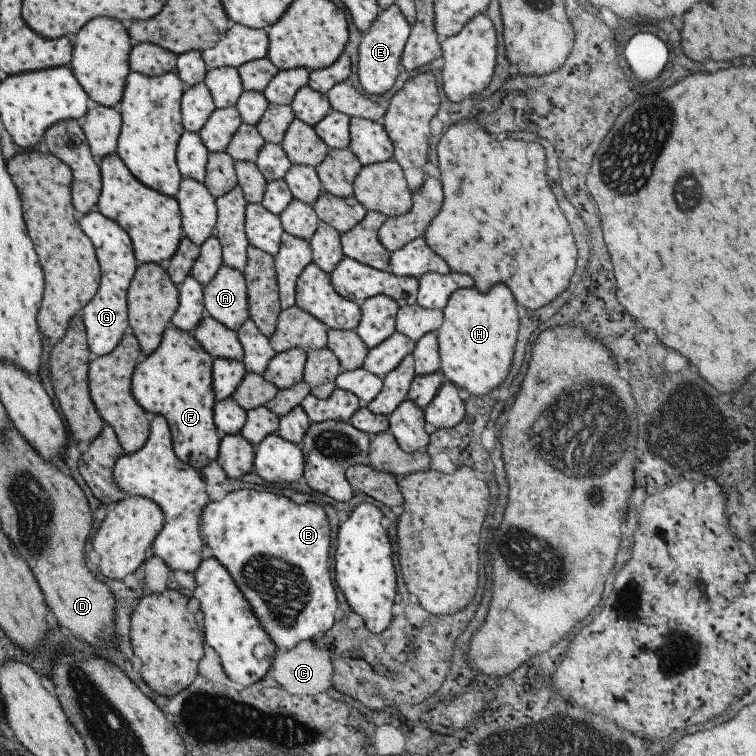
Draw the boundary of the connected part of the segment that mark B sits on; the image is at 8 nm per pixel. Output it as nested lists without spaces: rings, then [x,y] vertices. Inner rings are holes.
[[[242,488],[229,492],[223,500],[210,500],[203,508],[201,518],[203,540],[250,601],[250,606],[277,650],[292,649],[300,641],[316,640],[334,626],[338,600],[328,566],[331,529],[328,516],[320,504],[312,501],[297,504],[288,496]]]

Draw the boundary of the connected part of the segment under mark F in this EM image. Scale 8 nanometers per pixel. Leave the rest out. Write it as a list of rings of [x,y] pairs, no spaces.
[[[170,324],[158,348],[136,365],[131,391],[146,412],[166,417],[174,452],[182,462],[200,471],[218,458],[222,435],[214,422],[213,358],[193,334]]]

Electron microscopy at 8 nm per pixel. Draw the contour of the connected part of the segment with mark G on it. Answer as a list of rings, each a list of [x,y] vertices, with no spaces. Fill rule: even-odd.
[[[98,210],[79,215],[79,223],[86,236],[95,246],[95,253],[101,266],[101,281],[94,298],[80,311],[83,318],[89,349],[94,356],[112,352],[122,337],[130,330],[127,311],[127,290],[136,272],[138,262],[131,238],[121,224],[104,216]]]

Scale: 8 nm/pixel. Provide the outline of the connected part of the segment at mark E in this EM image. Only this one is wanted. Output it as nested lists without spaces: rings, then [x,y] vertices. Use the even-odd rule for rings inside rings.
[[[390,5],[380,10],[371,27],[362,34],[359,50],[359,81],[362,88],[368,94],[384,94],[388,92],[396,78],[398,78],[398,66],[401,63],[406,41],[411,31],[411,24],[402,14],[398,5]]]

